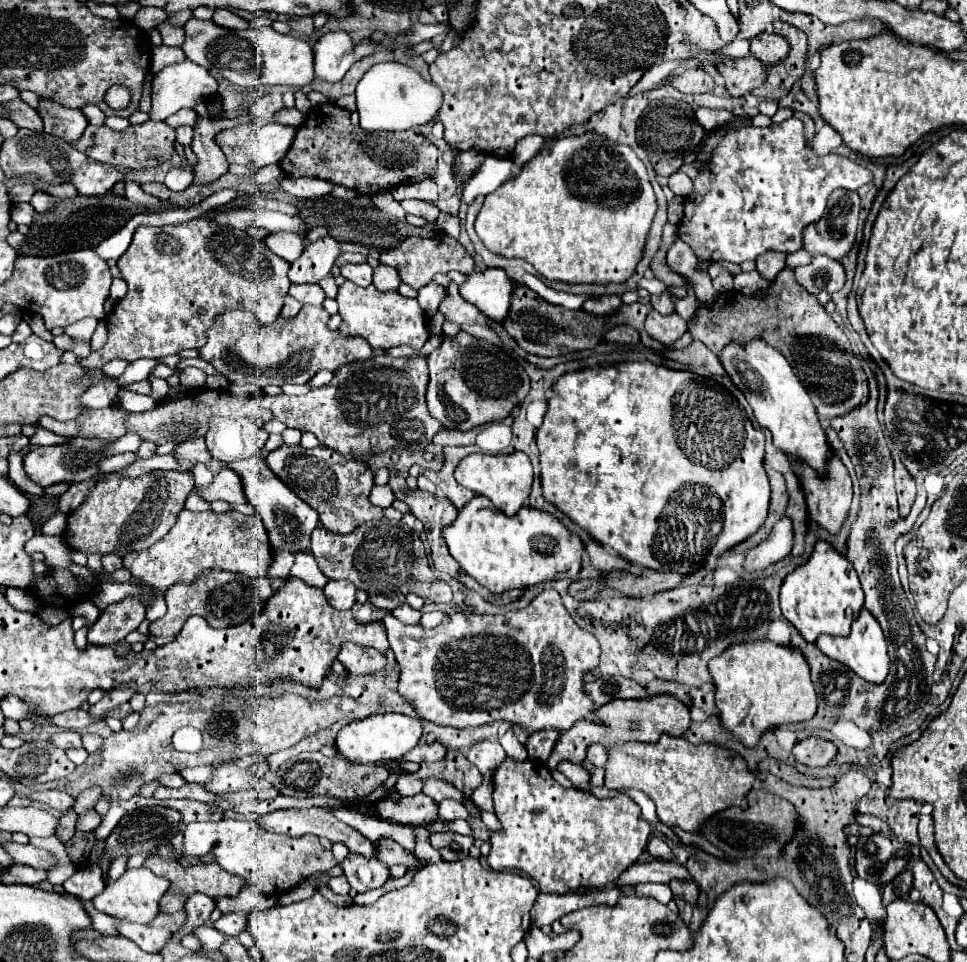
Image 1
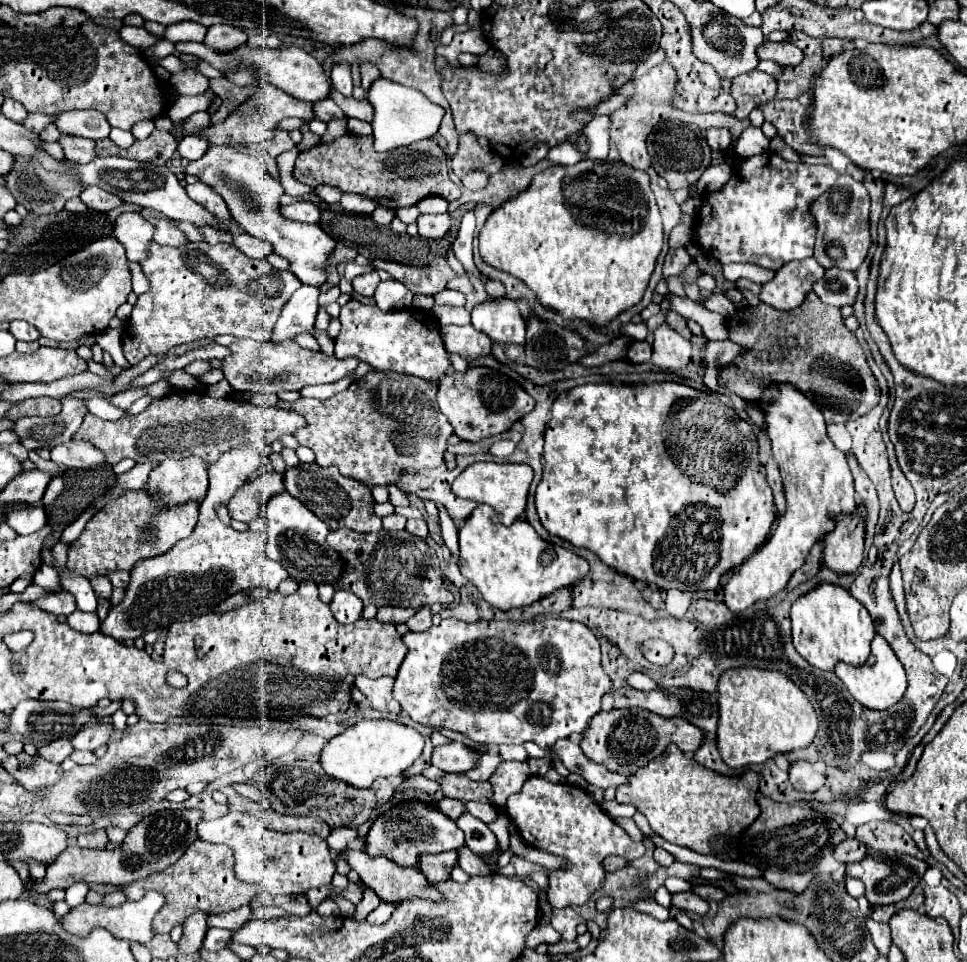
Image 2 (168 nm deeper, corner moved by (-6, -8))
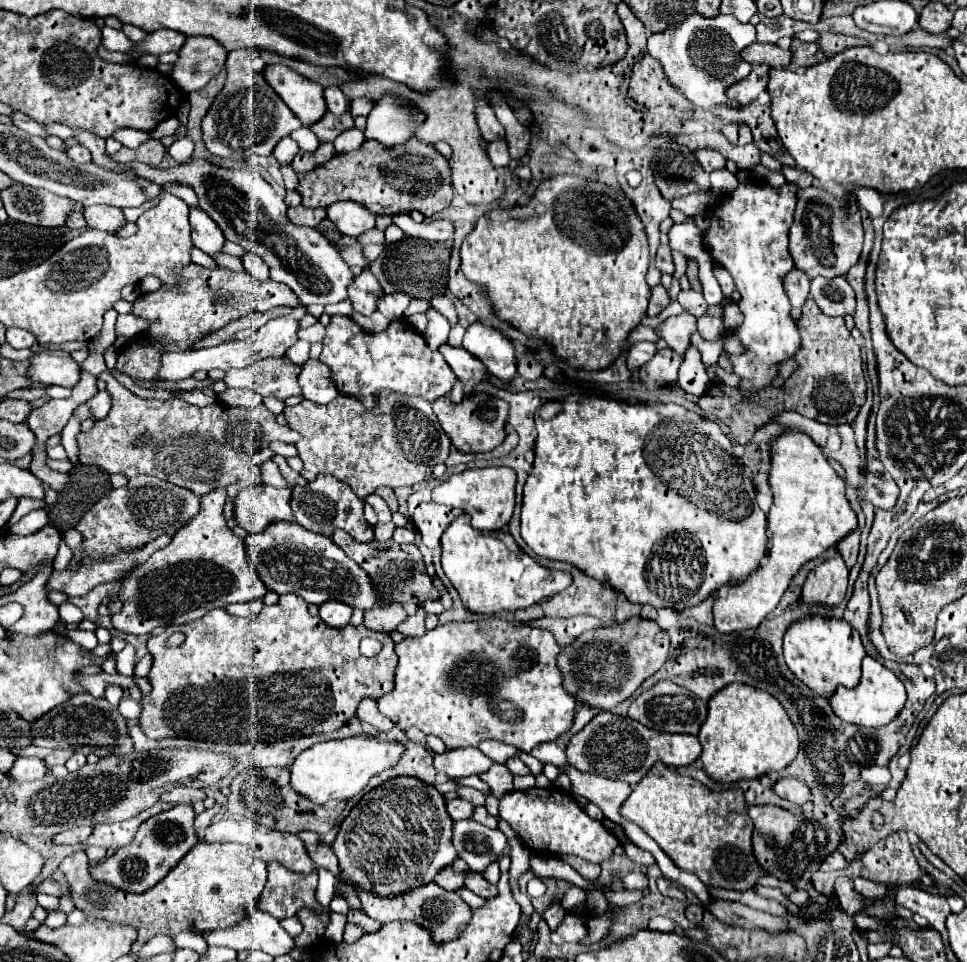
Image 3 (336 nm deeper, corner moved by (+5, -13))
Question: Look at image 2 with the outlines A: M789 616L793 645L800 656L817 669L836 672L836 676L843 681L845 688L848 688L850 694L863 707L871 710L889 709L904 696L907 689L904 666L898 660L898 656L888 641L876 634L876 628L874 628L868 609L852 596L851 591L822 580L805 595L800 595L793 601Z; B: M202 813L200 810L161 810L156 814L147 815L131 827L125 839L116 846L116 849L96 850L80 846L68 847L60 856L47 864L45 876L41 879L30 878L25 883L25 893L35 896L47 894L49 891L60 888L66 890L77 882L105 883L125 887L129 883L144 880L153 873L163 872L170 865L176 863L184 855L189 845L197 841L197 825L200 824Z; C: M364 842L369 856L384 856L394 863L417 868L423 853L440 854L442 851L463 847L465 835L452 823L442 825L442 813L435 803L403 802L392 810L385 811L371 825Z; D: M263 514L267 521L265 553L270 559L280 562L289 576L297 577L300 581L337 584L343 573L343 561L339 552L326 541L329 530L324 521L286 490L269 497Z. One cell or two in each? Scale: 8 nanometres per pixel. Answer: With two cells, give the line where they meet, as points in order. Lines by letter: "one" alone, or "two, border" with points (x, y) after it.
A: two, border (876, 634), (870, 643), (868, 656), (861, 664), (839, 661), (834, 669)
B: one
C: one
D: one

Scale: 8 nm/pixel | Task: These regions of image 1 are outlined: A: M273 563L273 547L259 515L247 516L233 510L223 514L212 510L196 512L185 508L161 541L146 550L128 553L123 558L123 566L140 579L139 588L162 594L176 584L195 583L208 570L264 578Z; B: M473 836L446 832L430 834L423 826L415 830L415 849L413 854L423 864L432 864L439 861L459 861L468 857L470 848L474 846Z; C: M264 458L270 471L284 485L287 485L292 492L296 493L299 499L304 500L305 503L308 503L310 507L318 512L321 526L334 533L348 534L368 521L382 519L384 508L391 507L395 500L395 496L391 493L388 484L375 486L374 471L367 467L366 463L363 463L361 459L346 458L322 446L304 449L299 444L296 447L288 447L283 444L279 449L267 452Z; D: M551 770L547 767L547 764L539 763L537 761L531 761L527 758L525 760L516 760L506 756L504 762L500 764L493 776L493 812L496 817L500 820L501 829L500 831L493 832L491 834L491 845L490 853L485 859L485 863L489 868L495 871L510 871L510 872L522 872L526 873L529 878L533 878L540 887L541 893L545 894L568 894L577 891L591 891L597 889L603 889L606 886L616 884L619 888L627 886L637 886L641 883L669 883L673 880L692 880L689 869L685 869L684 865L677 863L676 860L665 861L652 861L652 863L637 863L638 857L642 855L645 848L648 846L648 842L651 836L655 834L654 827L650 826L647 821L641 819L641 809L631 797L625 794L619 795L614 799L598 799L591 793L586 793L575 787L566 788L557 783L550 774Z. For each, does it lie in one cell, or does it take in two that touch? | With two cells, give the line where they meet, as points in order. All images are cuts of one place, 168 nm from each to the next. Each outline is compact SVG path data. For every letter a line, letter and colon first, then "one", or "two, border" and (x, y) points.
A: one
B: two, border (431, 834), (428, 837), (430, 843), (443, 859)
C: two, border (375, 486), (369, 492), (369, 500), (383, 509)
D: two, border (636, 862), (633, 862), (618, 877), (615, 883)

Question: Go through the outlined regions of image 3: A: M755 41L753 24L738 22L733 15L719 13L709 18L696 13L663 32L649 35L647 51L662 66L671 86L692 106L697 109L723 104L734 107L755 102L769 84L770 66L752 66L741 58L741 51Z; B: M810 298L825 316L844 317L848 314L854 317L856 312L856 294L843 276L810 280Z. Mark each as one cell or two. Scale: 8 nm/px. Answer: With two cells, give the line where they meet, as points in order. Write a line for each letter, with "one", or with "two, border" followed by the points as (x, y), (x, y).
A: two, border (753, 66), (743, 79), (733, 83), (725, 92), (735, 105)
B: one

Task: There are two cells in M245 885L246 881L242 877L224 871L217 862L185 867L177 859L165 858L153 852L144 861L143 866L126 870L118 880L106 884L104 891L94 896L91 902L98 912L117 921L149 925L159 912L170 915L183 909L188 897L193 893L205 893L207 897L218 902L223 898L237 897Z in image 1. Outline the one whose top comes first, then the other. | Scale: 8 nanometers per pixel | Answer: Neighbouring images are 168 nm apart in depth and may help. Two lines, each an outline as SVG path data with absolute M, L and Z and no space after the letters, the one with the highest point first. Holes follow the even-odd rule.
M153 852L144 861L143 867L150 869L150 872L155 873L158 877L165 878L170 883L166 894L159 901L159 912L166 913L166 915L183 909L188 897L193 893L205 893L207 897L218 902L218 900L223 900L223 898L237 897L241 893L242 888L247 885L242 877L231 875L224 871L217 862L198 863L198 865L194 864L185 867L177 859L165 858L159 853Z
M140 866L126 870L118 880L106 884L104 891L94 896L91 902L98 912L111 916L117 921L149 925L159 914L159 901L166 894L169 886L170 883L165 878L158 877L150 872L150 869Z

